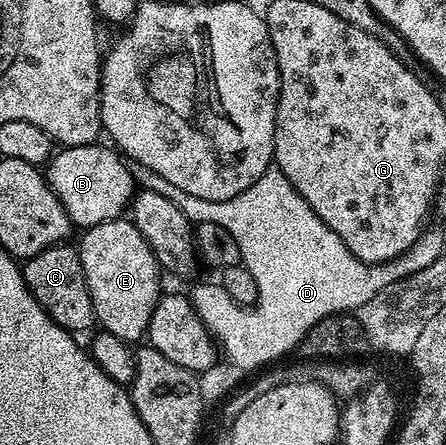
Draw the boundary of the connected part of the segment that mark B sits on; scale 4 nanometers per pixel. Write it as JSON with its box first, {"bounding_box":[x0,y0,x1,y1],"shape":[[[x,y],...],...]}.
{"bounding_box":[46,142,138,230],"shape":[[[97,142],[73,148],[61,147],[46,165],[48,184],[54,190],[58,202],[62,202],[73,225],[80,230],[98,226],[104,220],[121,219],[125,215],[126,209],[131,205],[132,197],[138,188],[136,181],[132,179],[125,157],[115,147],[103,148],[102,145],[103,143]]]}

